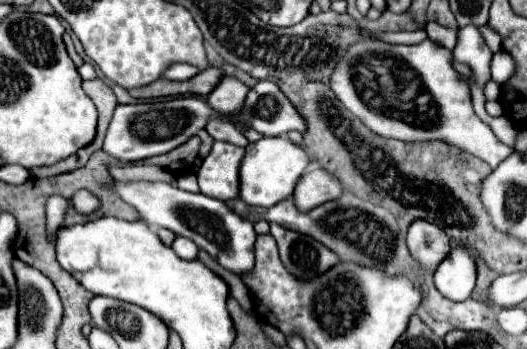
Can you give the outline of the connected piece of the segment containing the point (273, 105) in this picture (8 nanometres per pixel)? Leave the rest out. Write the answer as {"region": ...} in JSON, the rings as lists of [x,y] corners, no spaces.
{"region":[[[262,80],[246,96],[242,118],[264,136],[282,136],[290,130],[306,132],[304,118],[292,102],[276,88],[276,84]]]}

